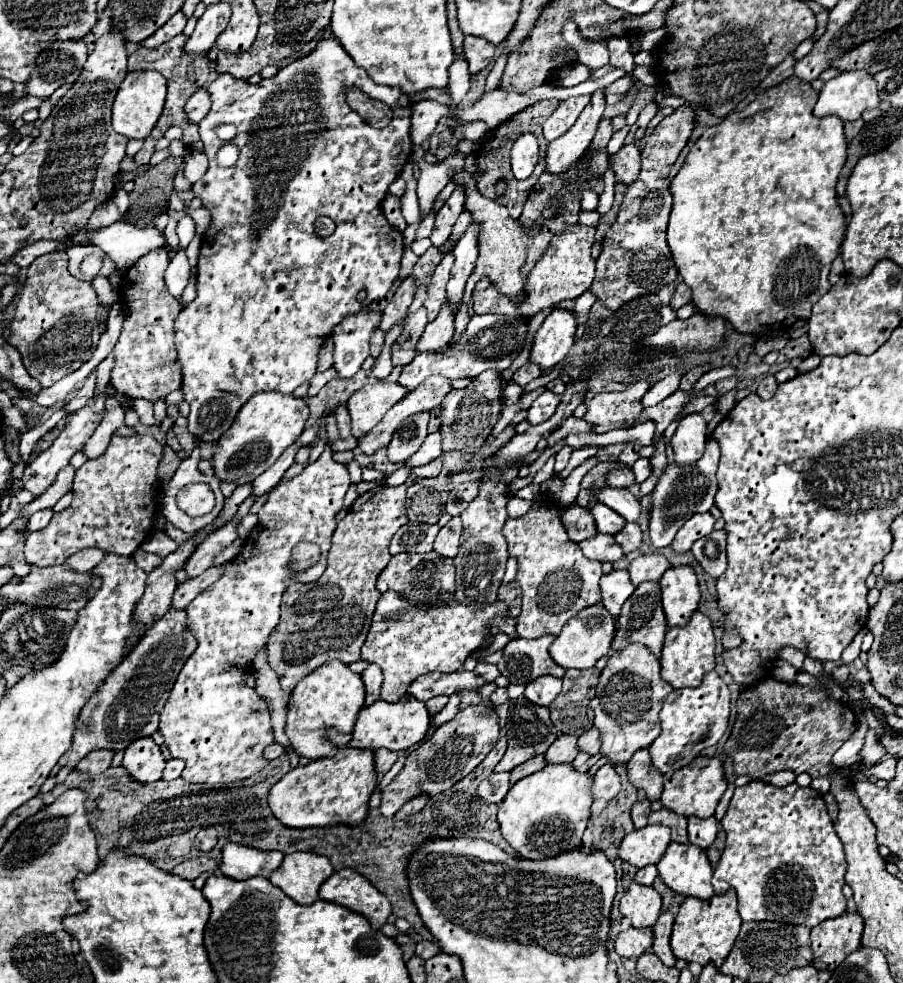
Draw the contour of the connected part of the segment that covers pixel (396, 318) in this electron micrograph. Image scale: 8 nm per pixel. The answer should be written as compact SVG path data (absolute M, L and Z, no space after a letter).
M408 276L408 278L398 286L394 298L388 302L388 306L386 306L386 310L384 310L384 316L382 316L380 330L382 330L382 332L388 332L394 324L398 324L398 322L408 314L408 308L410 308L410 304L412 304L412 300L414 300L414 278Z

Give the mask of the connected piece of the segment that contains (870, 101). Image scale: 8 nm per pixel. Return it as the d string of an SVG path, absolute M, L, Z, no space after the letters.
M866 70L842 72L840 76L828 80L820 90L814 116L840 116L842 120L858 120L868 108L880 104L876 80Z

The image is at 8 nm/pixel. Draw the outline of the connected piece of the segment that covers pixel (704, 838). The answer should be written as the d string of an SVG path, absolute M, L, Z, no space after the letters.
M696 816L688 818L688 838L692 844L706 850L714 842L716 832L718 832L718 820L714 816L710 816L706 820L700 820Z

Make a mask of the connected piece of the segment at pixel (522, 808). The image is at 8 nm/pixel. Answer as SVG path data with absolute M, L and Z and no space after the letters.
M548 764L540 772L518 780L498 806L504 838L522 858L530 860L548 860L578 848L594 802L590 786L592 776L578 772L572 764Z

